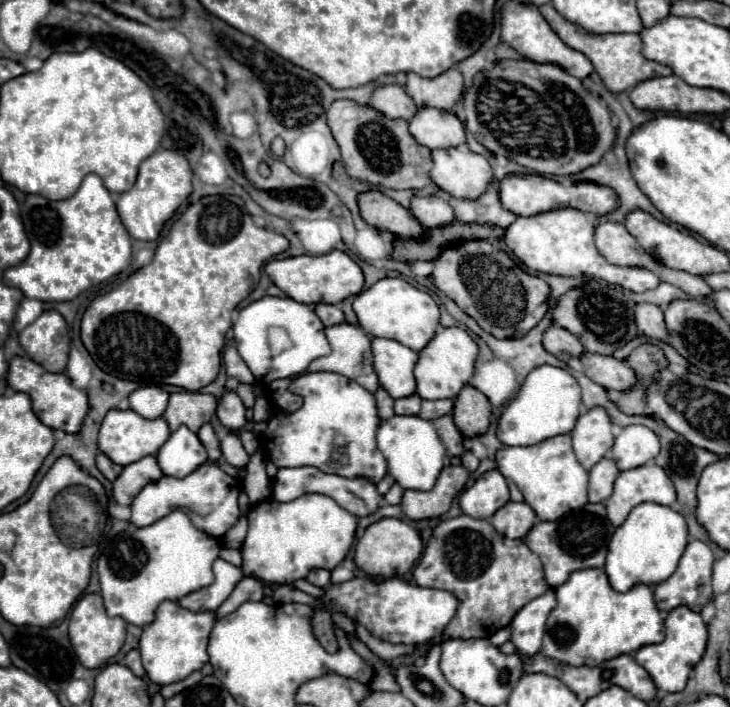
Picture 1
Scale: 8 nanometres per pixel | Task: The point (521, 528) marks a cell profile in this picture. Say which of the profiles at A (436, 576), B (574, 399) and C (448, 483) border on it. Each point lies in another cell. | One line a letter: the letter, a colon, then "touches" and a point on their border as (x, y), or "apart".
A: touches (500, 532)
B: apart
C: apart

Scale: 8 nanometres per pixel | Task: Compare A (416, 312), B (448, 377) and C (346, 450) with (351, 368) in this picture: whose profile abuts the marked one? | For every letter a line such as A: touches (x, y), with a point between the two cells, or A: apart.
A: touches (364, 331)
B: apart
C: touches (344, 376)

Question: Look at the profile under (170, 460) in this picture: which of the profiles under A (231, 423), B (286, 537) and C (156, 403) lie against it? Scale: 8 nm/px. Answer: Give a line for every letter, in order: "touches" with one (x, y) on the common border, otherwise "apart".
A: apart
B: apart
C: apart

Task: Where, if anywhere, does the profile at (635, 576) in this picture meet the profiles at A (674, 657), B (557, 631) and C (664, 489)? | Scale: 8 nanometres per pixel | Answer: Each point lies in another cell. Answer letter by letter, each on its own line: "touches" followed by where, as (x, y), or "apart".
A: apart
B: touches (628, 589)
C: touches (639, 504)

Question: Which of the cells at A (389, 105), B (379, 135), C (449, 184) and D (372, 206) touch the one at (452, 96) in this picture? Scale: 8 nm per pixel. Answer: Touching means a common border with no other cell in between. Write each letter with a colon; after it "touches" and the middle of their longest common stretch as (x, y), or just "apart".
A: touches (409, 96)
B: apart
C: apart
D: apart

